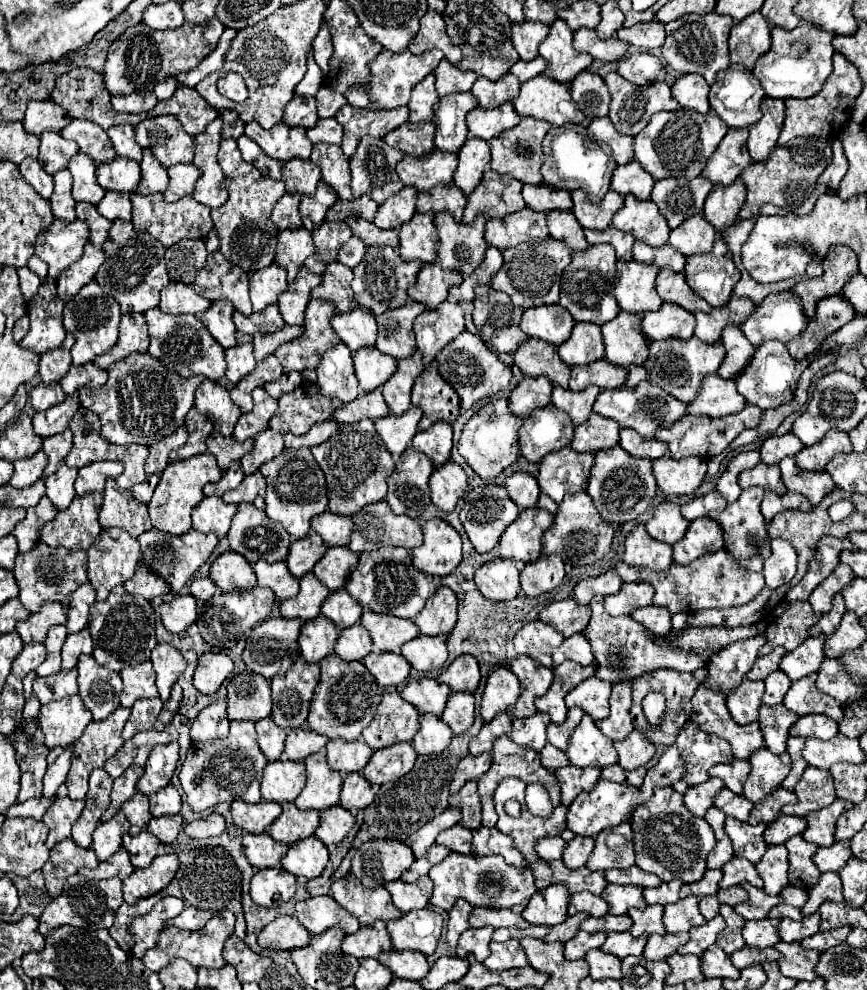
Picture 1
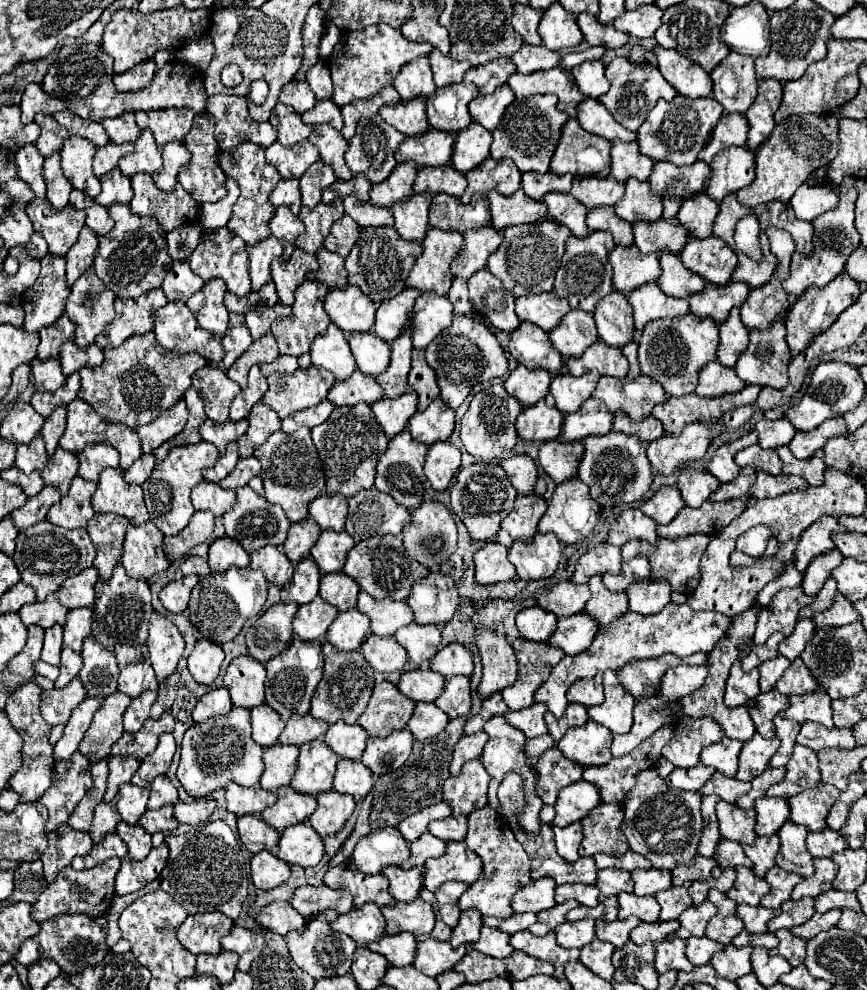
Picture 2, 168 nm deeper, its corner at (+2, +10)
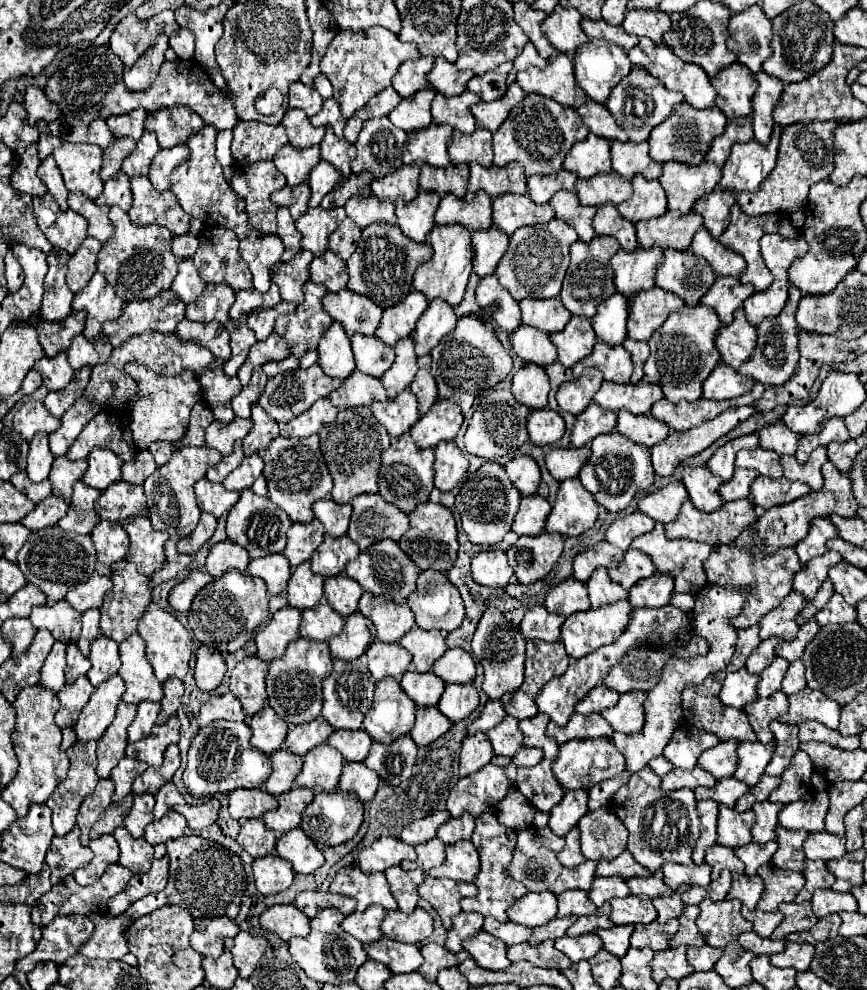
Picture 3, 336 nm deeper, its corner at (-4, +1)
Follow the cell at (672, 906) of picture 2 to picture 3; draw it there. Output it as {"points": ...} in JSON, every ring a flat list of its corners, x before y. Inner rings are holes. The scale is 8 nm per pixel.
{"points":[[673,891,669,897,653,899,653,905,655,905,657,913,659,913,659,917,657,917,659,923,667,923,671,919,677,919,679,915,683,915,683,907,685,907,685,903,681,901,679,891]]}

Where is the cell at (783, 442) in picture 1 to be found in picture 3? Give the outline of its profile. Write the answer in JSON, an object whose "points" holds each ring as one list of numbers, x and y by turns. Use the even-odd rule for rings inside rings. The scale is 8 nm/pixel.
{"points":[[781,421,775,425,767,425,759,431,759,443,763,449,771,449,779,455,795,455,799,445,799,435,795,435]]}

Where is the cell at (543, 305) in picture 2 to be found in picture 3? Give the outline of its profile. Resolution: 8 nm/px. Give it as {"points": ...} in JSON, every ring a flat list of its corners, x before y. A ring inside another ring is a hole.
{"points":[[523,299,521,303,521,315,523,323,531,325,535,329,543,329,545,333,555,333,565,327,565,323,571,319,571,313,563,307,561,299]]}

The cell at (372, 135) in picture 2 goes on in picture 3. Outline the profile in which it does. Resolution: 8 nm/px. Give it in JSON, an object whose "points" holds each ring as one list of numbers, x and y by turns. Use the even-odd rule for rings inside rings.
{"points":[[387,117,371,119,363,125,355,143,357,157,351,163,353,173,371,171,375,179,397,171,403,155,407,133,397,129]]}

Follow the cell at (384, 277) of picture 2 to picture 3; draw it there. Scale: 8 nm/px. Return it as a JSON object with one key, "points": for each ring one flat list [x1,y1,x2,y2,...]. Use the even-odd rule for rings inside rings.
{"points":[[381,221,373,223,363,229,359,247,347,261,347,271,349,271,347,289,369,297,381,309,393,307,395,303,401,303,407,293,411,293,413,273,417,265,431,259,431,255,433,251,429,243,415,243,407,239,397,225,381,223]]}

